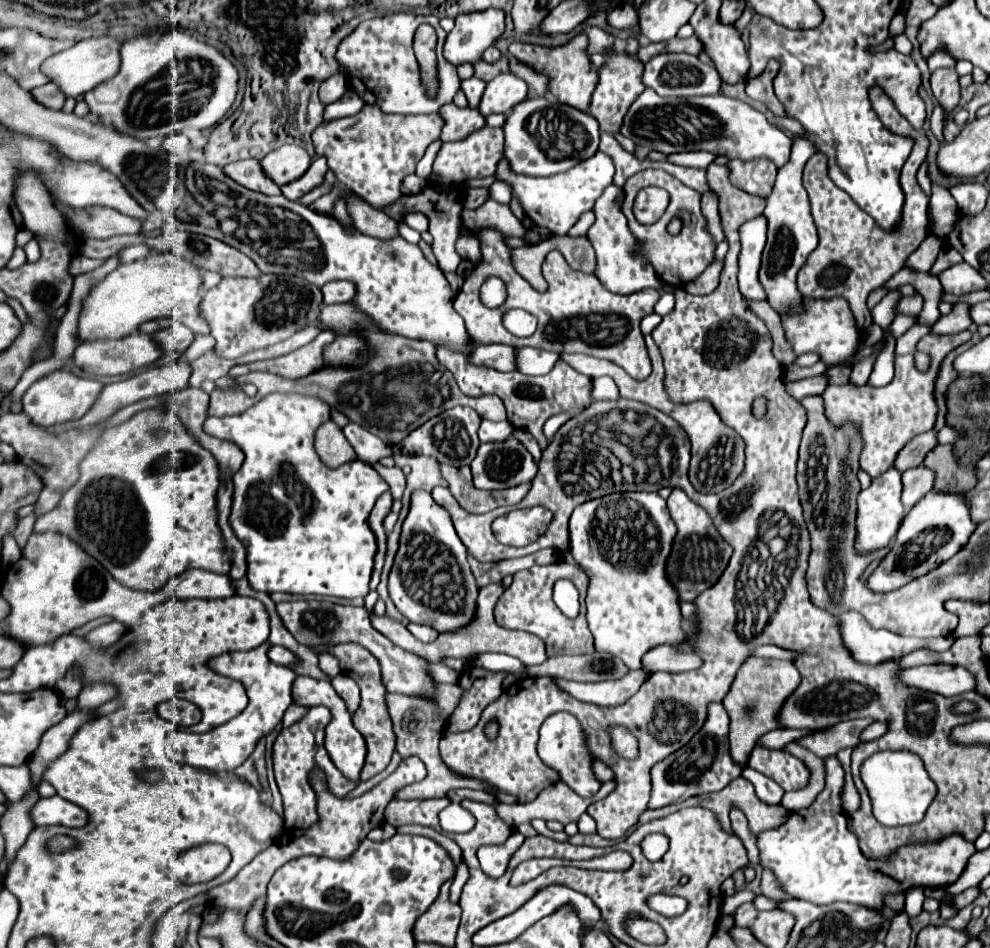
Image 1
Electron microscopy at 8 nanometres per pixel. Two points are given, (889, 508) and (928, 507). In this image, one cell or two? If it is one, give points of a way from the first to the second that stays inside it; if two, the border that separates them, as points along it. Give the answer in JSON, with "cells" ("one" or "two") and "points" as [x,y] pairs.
{"cells":"two","points":[[888,548],[895,539],[895,534],[907,512]]}

